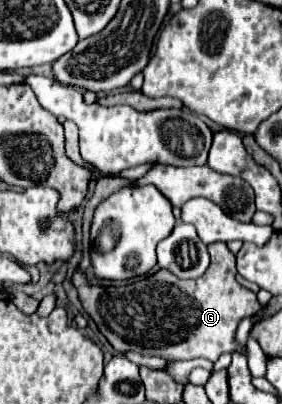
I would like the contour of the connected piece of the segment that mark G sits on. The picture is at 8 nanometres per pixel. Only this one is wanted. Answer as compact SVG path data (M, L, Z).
M223 242L209 244L211 264L201 278L195 280L179 280L167 270L159 270L151 276L139 276L135 280L113 284L113 286L87 286L85 274L79 270L73 274L73 286L79 290L79 300L85 312L93 318L99 332L109 340L109 344L117 352L139 352L143 356L161 356L167 360L193 360L193 358L207 358L215 362L221 354L239 352L247 356L247 348L235 340L237 326L243 318L255 316L263 306L257 302L257 294L247 290L235 280L235 254Z

